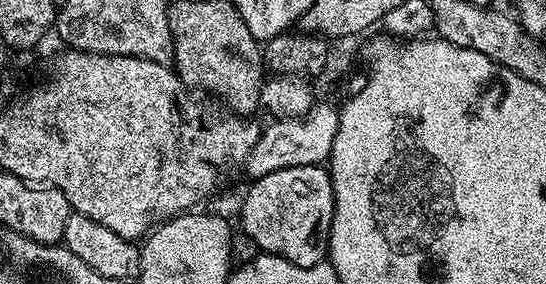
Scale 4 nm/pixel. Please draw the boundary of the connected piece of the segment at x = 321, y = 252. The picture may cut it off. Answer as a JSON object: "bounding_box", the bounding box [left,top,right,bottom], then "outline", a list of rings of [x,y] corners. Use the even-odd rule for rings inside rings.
{"bounding_box":[242,165,334,267],"outline":[[[322,165],[284,167],[253,182],[242,201],[242,229],[264,253],[283,257],[296,267],[321,265],[330,252],[334,188]]]}

